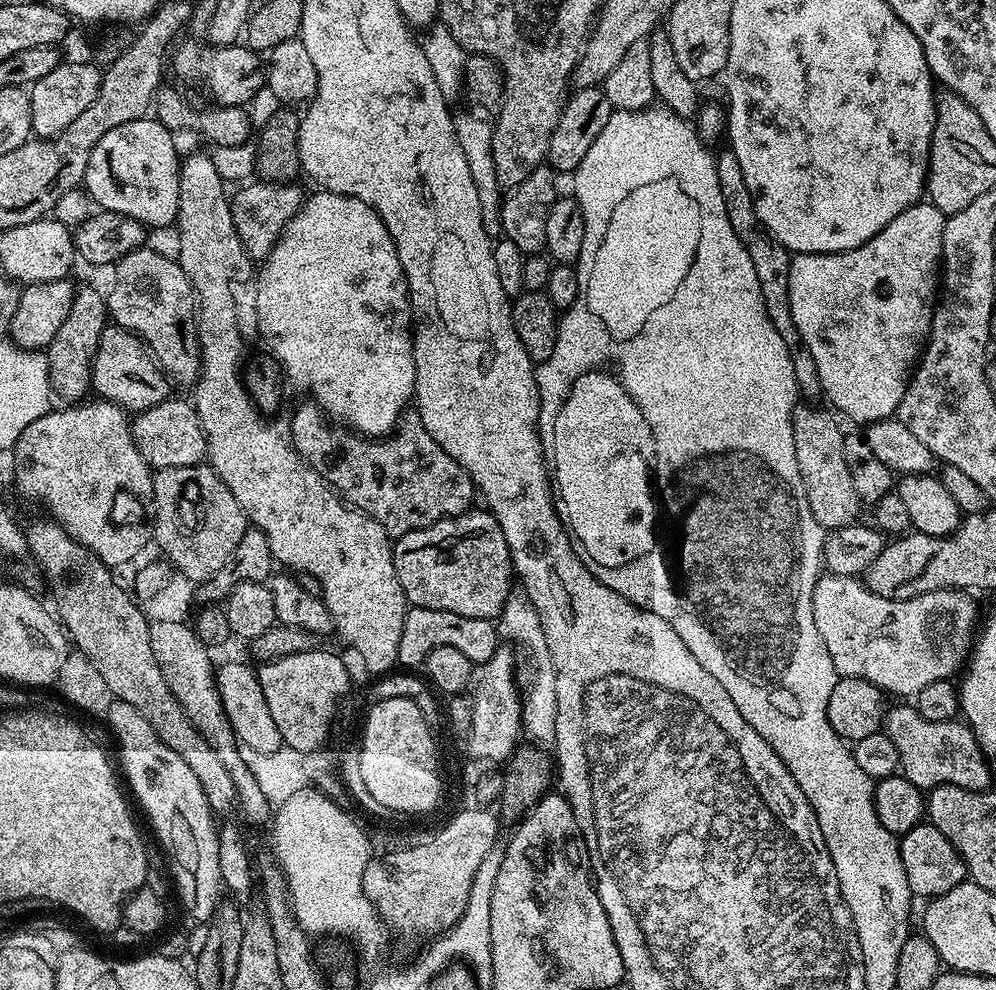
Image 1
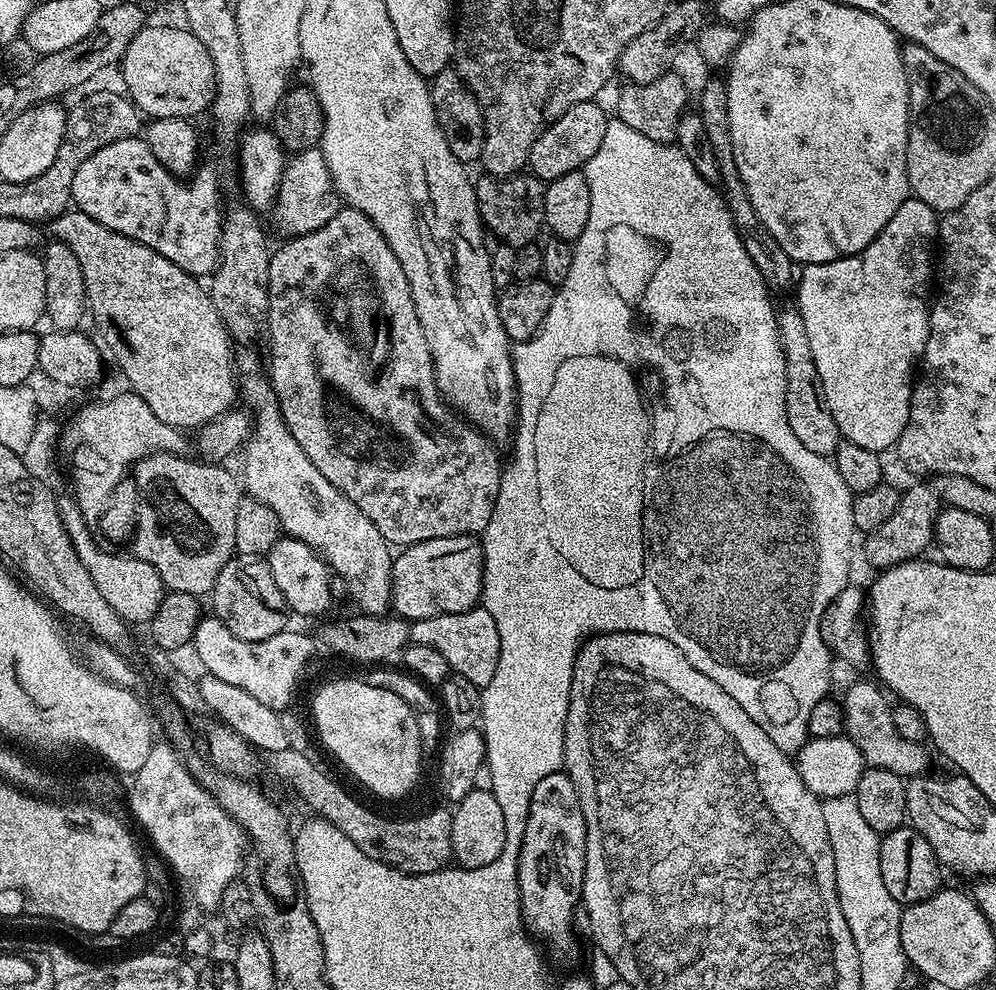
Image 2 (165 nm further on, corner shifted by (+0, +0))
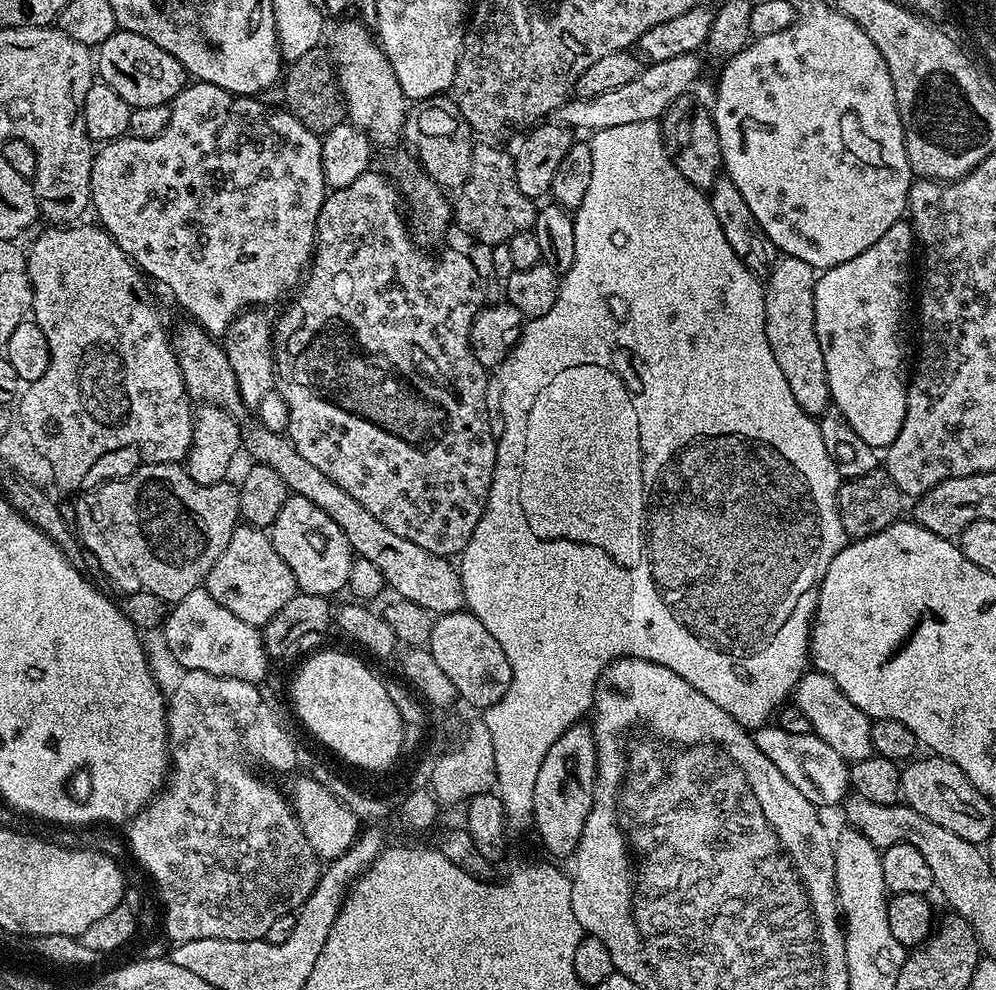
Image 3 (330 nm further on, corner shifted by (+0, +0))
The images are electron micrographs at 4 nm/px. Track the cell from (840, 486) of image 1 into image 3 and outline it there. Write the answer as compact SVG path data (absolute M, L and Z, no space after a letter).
M781 255L766 276L764 317L770 350L774 350L774 359L782 369L782 374L786 374L786 383L790 385L790 394L794 394L794 402L798 402L798 406L802 406L808 416L819 418L830 407L832 395L814 322L814 286L817 275L817 269L802 262L802 258Z

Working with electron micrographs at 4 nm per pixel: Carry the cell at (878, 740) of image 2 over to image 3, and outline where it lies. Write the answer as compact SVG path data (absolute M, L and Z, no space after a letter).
M815 670L805 671L804 677L796 683L794 703L802 714L806 714L806 720L810 722L813 736L822 738L826 746L831 746L837 754L849 762L864 760L873 755L872 751L872 720L842 690L838 690L838 684L826 674Z

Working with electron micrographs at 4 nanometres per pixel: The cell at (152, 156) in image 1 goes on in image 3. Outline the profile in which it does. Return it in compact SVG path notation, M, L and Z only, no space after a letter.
M189 83L183 93L172 100L170 122L160 136L149 140L133 136L116 139L105 143L92 158L90 208L93 213L96 211L95 219L99 227L112 235L114 242L118 242L120 249L145 277L165 284L169 294L192 315L189 317L214 338L223 337L237 316L249 306L264 306L260 304L272 304L279 296L287 297L303 281L312 262L312 249L316 247L316 223L326 195L321 137L306 130L306 126L302 126L302 122L298 122L298 118L294 118L291 112L279 107L267 108L260 100L263 99L256 96L236 96L233 92L222 90L222 86Z

